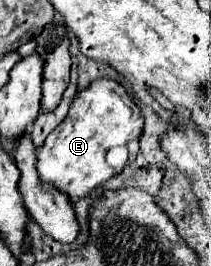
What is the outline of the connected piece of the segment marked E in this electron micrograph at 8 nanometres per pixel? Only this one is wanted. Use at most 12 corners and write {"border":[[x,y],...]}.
{"border":[[95,79],[37,151],[71,199],[130,165],[143,113]]}

